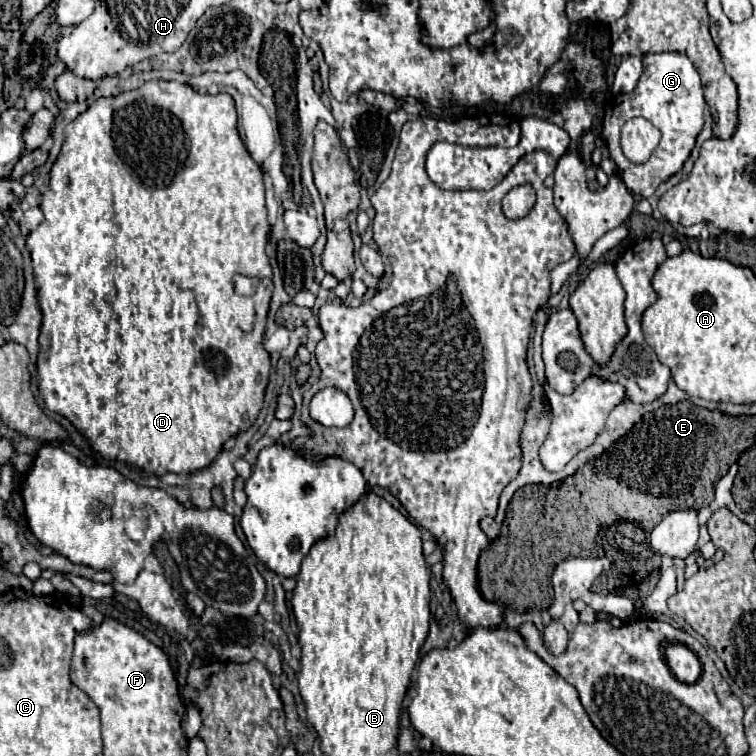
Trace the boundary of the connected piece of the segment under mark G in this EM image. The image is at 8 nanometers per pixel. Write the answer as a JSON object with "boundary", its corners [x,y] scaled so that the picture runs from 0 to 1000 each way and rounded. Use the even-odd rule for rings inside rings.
{"boundary":[[[881,67],[881,70],[857,70],[849,78],[852,78],[852,97],[849,97],[849,104],[844,107],[844,115],[839,115],[833,126],[812,126],[807,131],[802,152],[799,152],[796,184],[802,187],[807,205],[812,216],[817,218],[817,229],[825,245],[836,255],[857,263],[865,258],[868,247],[876,239],[881,239],[886,231],[899,226],[899,221],[910,210],[921,189],[921,181],[931,165],[934,134],[929,123],[926,99],[907,73],[894,67]],[[836,155],[857,155],[857,160],[865,168],[870,168],[876,176],[873,192],[865,197],[857,216],[849,216],[849,218],[831,213],[820,194],[820,171]]]}

